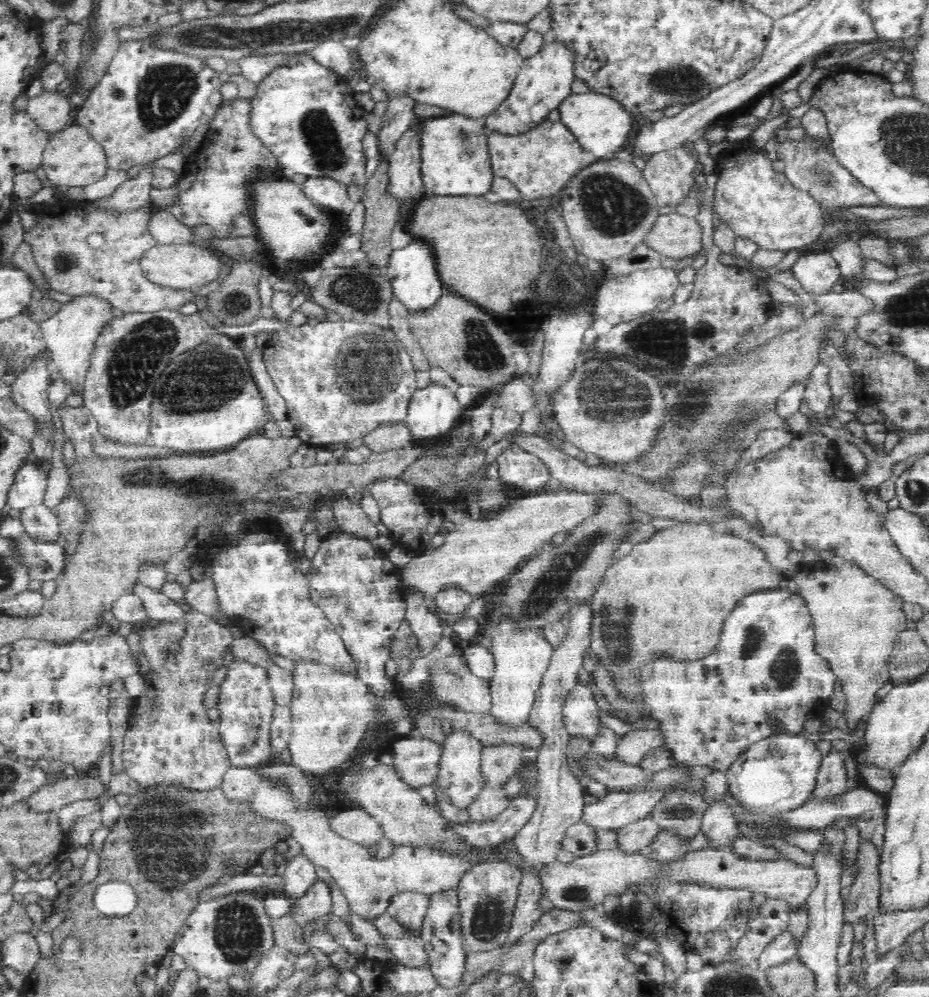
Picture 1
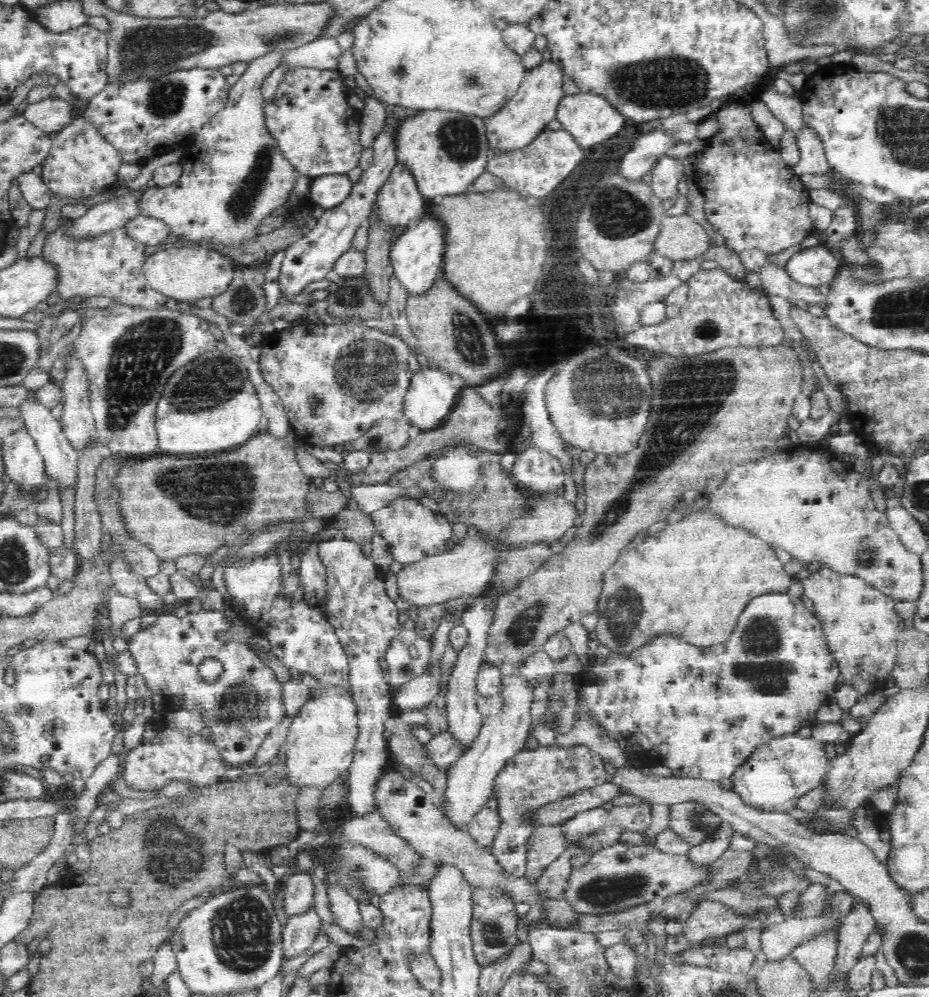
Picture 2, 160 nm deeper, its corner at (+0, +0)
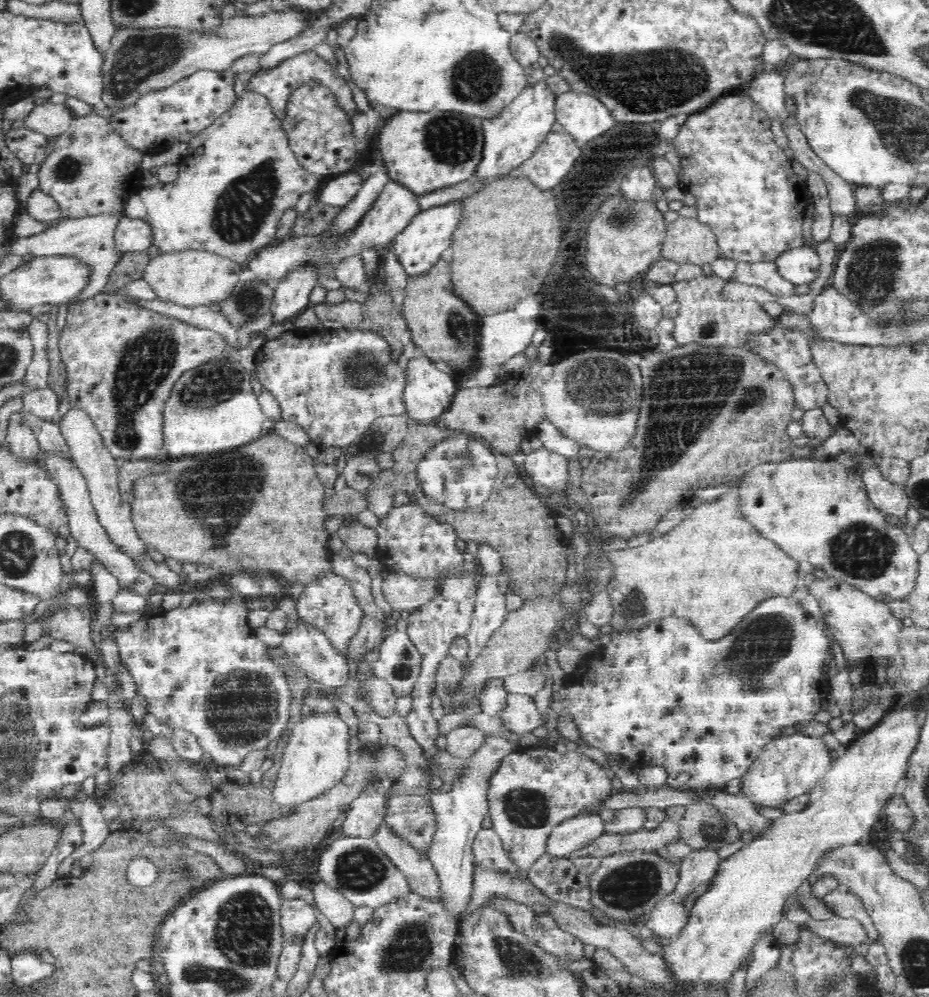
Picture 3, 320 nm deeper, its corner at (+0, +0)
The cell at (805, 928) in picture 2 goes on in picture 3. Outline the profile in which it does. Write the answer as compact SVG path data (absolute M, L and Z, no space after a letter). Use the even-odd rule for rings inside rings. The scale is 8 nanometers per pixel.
M834 915L828 920L814 920L809 917L803 923L803 928L818 938L822 937L836 945L854 945L857 952L863 956L870 946L867 943L865 928L855 918L842 918Z

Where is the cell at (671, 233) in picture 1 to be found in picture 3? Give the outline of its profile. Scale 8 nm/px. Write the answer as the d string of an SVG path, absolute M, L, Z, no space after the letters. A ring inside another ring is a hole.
M678 217L666 223L662 257L680 264L711 266L721 256L715 234L698 218Z

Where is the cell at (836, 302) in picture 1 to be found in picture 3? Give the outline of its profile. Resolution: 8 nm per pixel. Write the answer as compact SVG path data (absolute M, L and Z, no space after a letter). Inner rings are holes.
M738 262L733 280L744 284L760 286L780 298L796 296L796 285L778 272L778 265L772 262Z

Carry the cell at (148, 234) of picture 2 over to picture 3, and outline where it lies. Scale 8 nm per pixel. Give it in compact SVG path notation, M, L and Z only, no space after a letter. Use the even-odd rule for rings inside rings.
M123 216L116 228L115 245L120 253L144 252L153 245L152 226L145 220Z

